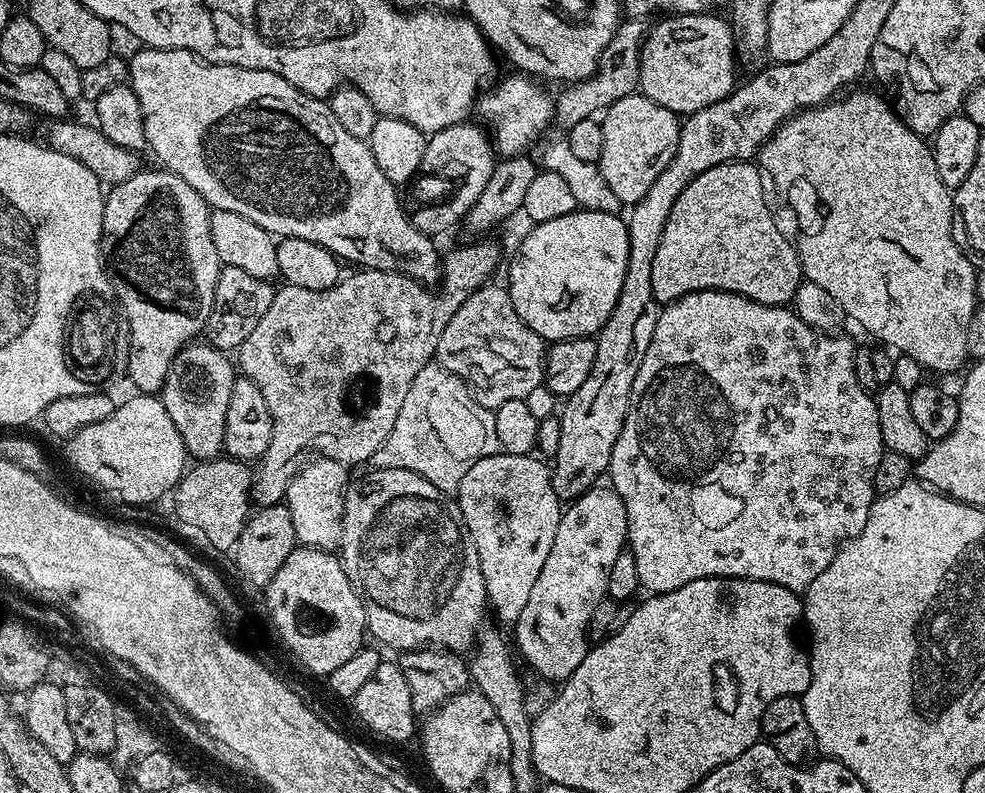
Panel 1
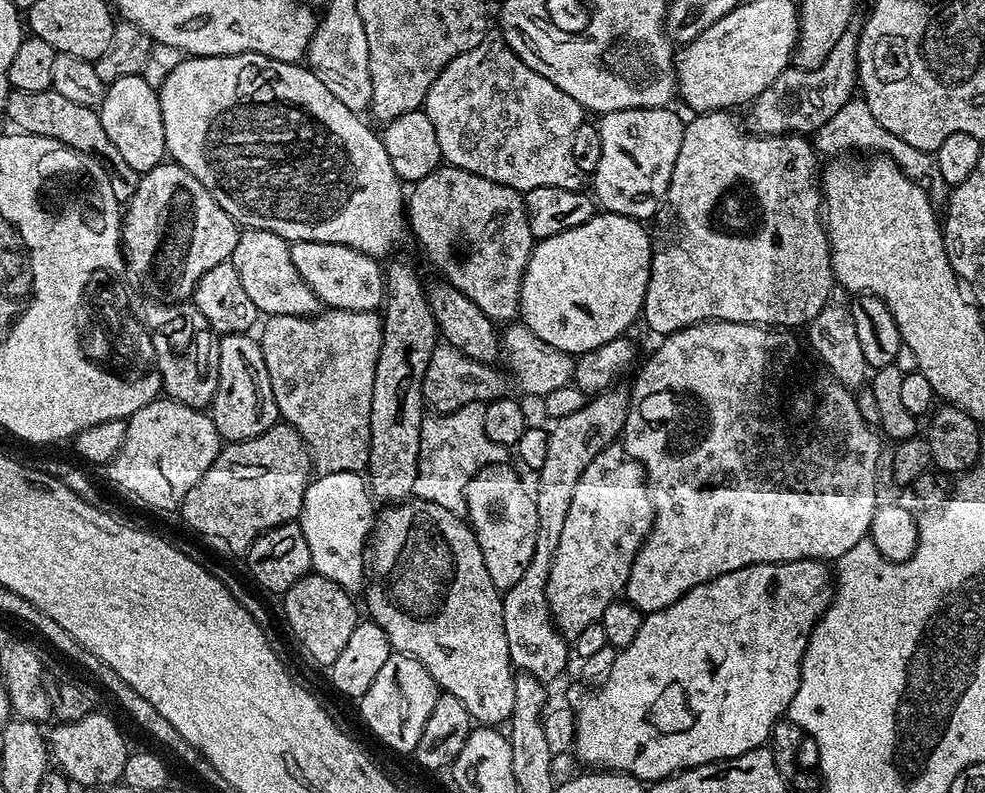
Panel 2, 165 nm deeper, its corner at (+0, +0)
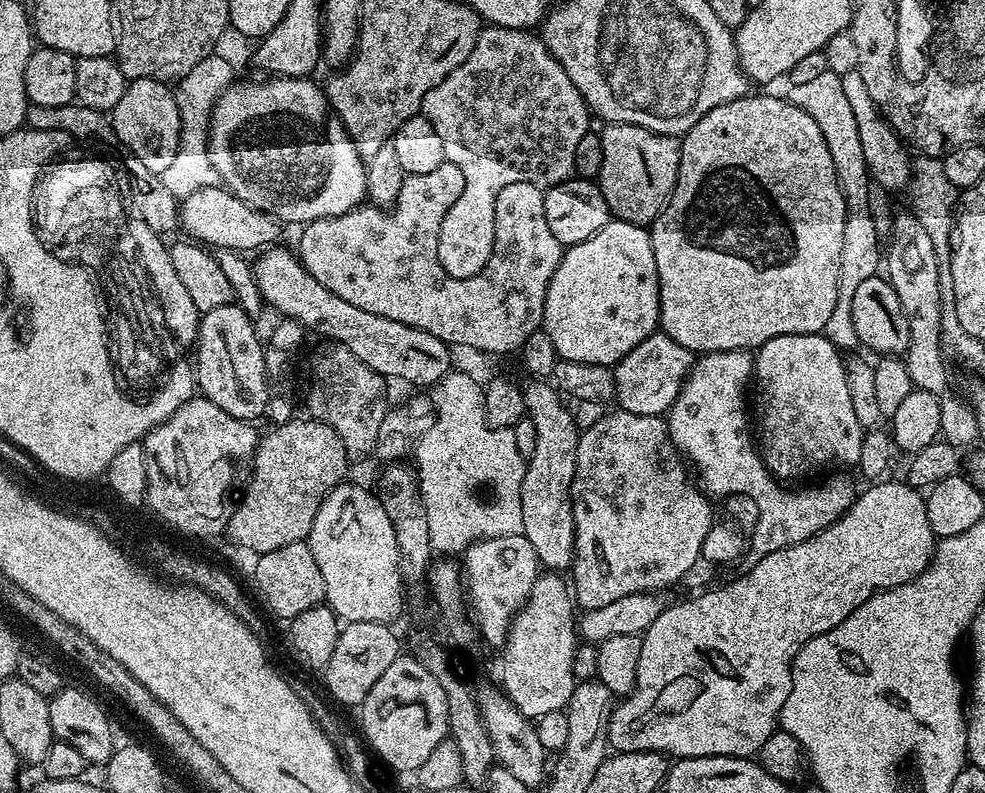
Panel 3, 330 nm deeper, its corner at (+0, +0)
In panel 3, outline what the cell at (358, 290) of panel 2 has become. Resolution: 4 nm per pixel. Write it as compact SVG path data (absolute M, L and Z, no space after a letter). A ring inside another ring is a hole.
M447 162L430 170L430 174L405 175L402 194L398 194L395 206L387 211L361 206L341 216L318 218L303 225L299 229L300 264L318 278L330 294L338 294L338 298L358 306L358 310L370 310L370 314L406 322L406 326L426 330L426 334L434 334L434 338L449 346L465 344L476 352L515 353L524 347L530 334L541 331L546 290L550 278L554 278L554 270L558 270L564 248L546 223L543 191L530 182L514 182L503 188L496 199L494 226L490 231L490 236L496 239L492 244L492 257L484 260L484 269L474 278L450 278L450 274L442 270L442 262L438 262L438 230L442 230L446 210L462 198L463 189L462 170Z

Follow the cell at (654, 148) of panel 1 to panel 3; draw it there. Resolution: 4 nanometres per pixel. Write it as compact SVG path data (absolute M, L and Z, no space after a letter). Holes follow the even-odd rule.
M608 124L605 129L605 132L599 133L602 170L598 183L608 203L608 211L617 220L641 226L651 225L676 185L680 140L633 124Z

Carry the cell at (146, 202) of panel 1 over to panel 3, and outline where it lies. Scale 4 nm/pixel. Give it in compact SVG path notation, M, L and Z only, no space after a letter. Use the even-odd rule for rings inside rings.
M223 186L194 190L189 196L183 197L178 204L178 224L192 235L189 237L193 241L201 245L216 250L228 248L241 254L252 254L275 245L282 231L280 221L265 212L254 210Z

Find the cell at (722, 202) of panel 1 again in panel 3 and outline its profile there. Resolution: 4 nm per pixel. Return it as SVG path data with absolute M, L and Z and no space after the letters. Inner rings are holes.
M749 94L734 102L714 106L680 140L680 161L678 178L667 204L661 208L650 225L654 246L654 266L658 266L658 286L660 287L659 327L678 346L686 346L693 354L725 352L726 350L755 350L762 347L770 338L786 334L820 334L838 297L839 258L842 247L842 228L846 219L846 205L838 179L835 178L834 161L830 158L826 140L818 123L800 110L783 95L755 96Z

